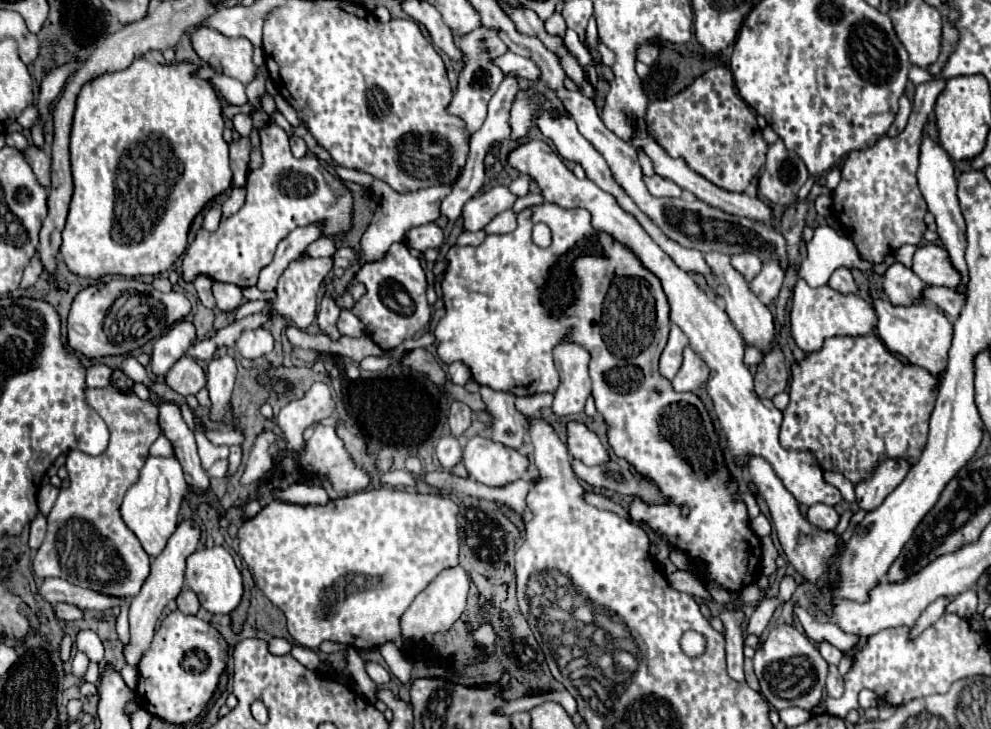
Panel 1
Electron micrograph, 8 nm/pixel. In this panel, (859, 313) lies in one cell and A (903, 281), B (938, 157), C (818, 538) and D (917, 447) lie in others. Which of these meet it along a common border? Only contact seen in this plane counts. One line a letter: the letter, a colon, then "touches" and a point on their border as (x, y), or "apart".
A: apart
B: apart
C: apart
D: touches (838, 335)

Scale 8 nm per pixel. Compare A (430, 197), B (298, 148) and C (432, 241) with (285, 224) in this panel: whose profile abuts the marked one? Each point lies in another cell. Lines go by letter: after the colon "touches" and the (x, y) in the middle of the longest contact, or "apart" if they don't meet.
A: touches (280, 127)
B: touches (292, 152)
C: apart

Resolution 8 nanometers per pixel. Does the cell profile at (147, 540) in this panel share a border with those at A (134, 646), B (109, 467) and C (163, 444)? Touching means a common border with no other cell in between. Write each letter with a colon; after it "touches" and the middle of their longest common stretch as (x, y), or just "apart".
A: touches (166, 543)
B: touches (122, 518)
C: touches (161, 456)

